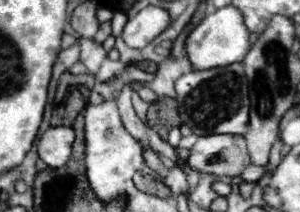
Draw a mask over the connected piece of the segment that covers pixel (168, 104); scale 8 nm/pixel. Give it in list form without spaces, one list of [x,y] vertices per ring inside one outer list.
[[[162,97],[156,103],[150,105],[148,109],[148,125],[160,133],[162,139],[168,137],[168,131],[176,125],[180,125],[180,117],[178,117],[178,107],[176,101],[170,97]]]

